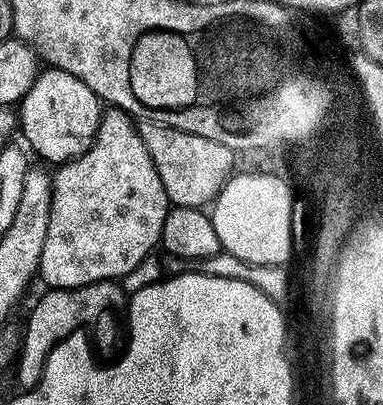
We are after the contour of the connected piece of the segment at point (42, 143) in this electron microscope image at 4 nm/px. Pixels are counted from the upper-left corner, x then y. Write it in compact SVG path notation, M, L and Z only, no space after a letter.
M51 66L45 67L45 69L45 72L43 69L37 75L36 81L30 86L30 90L24 95L23 100L19 101L18 128L21 133L24 131L24 136L28 139L29 144L27 147L33 153L36 151L42 159L49 160L52 166L59 166L88 151L88 147L96 138L96 131L100 128L102 101L94 94L94 90L90 90L90 86L86 86L86 82L74 78L74 74Z

